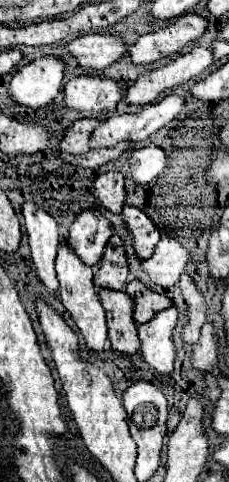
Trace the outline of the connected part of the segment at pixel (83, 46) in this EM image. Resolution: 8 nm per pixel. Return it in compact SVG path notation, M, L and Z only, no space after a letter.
M90 33L76 37L72 43L66 45L66 49L78 59L82 67L106 69L126 53L126 43L120 35Z

